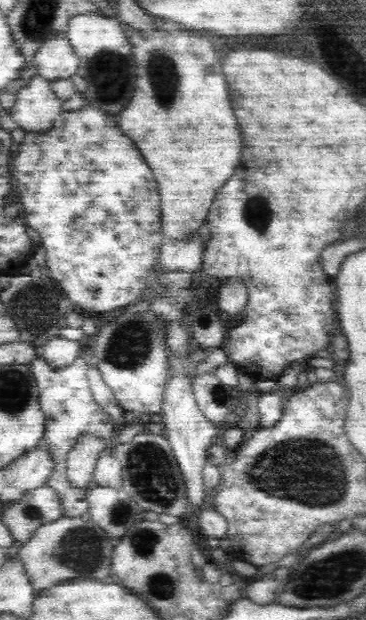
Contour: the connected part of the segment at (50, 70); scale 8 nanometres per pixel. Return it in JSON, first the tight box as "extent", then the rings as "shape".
{"extent":[37,37,78,81],"shape":[[[55,37],[37,55],[38,73],[51,81],[71,81],[78,73],[78,58],[66,37]]]}

